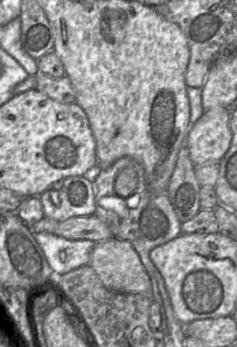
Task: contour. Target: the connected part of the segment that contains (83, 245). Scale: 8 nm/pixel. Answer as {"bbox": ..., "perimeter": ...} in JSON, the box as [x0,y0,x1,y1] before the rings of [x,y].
{"bbox":[34,232,96,275],"perimeter":[[[39,232],[34,236],[57,275],[88,265],[96,244],[92,240],[70,240],[49,232]]]}

